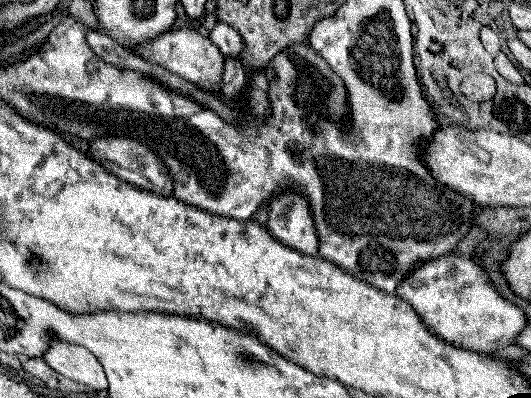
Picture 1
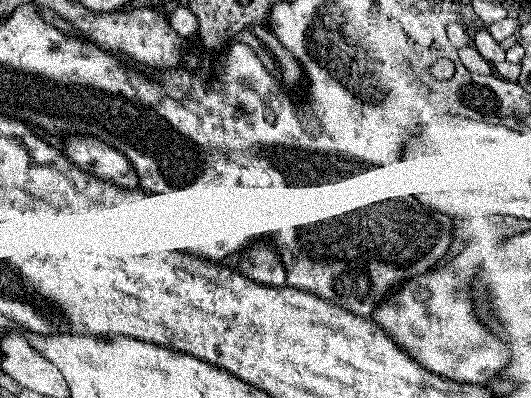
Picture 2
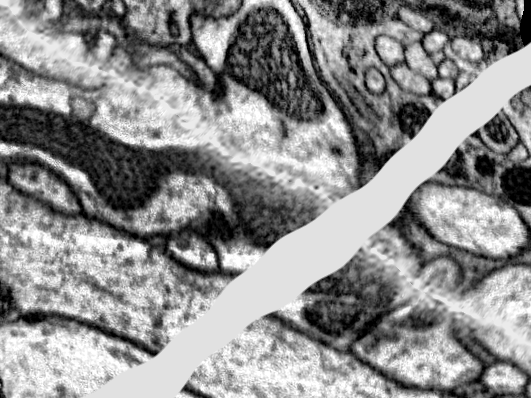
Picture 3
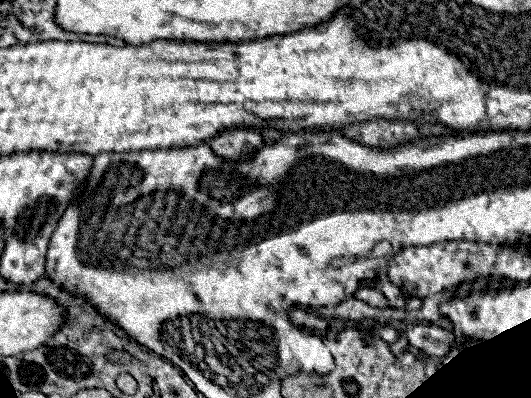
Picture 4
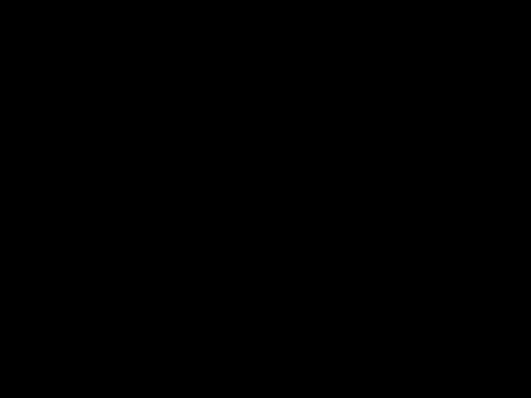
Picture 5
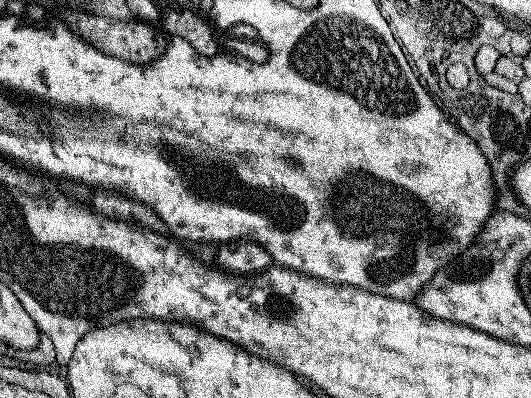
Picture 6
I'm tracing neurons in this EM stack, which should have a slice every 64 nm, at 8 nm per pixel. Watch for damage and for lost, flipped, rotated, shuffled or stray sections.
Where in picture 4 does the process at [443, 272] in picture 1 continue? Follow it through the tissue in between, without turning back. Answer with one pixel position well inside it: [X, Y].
[27, 192]

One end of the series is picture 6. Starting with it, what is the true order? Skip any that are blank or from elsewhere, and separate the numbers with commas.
6, 4, 3, 2, 1

